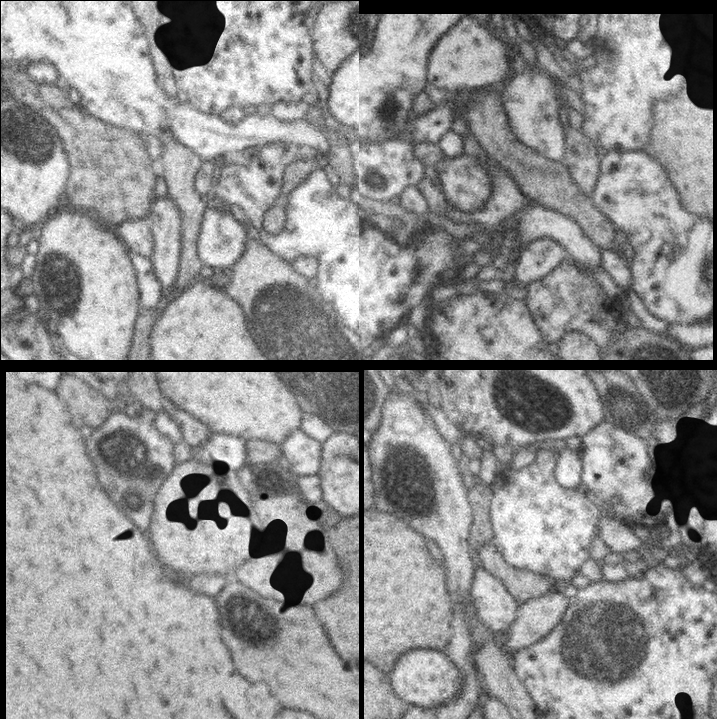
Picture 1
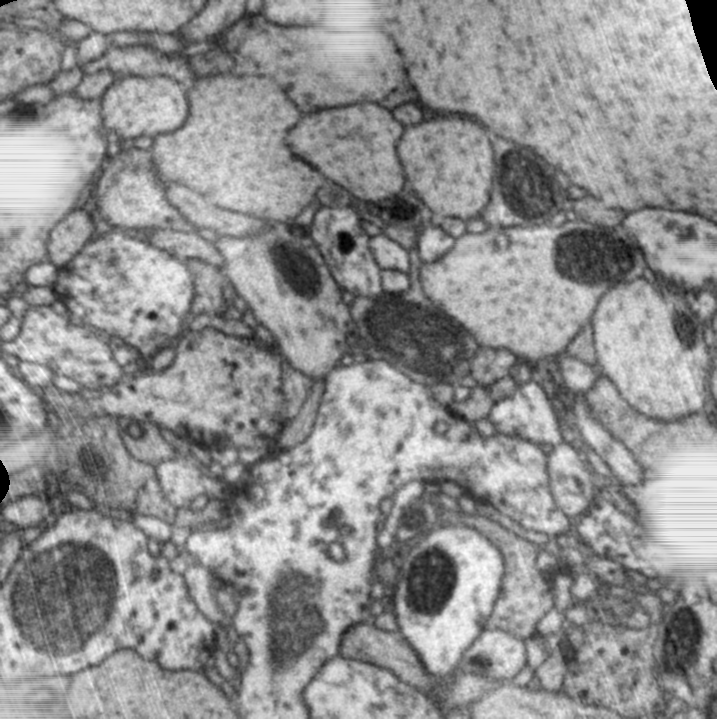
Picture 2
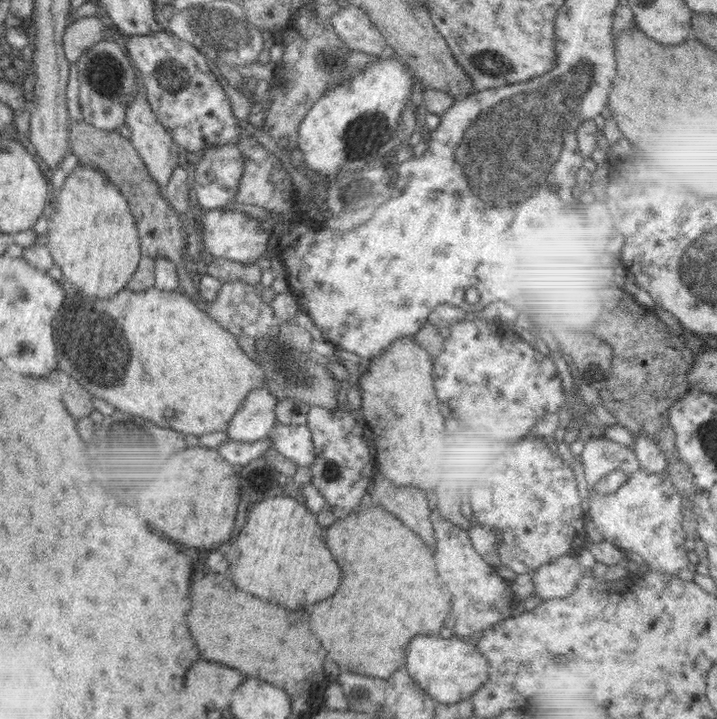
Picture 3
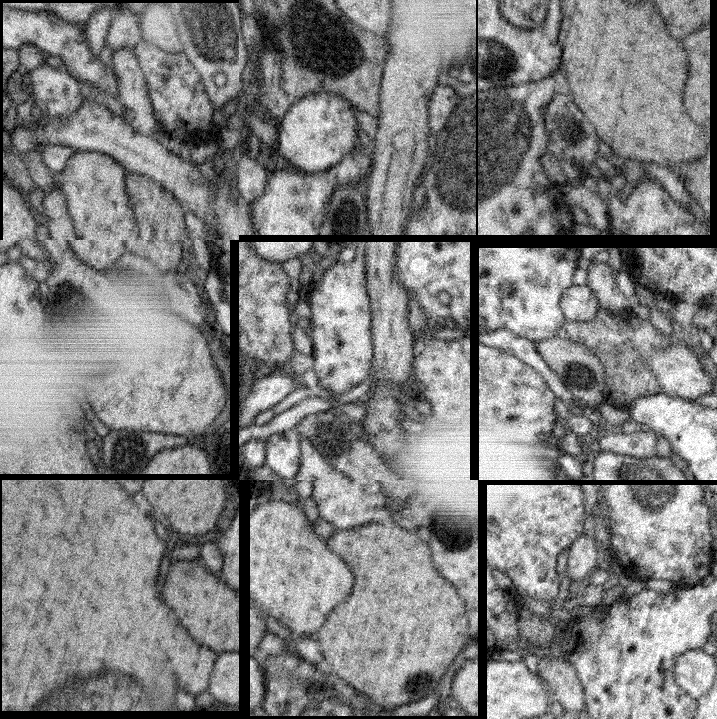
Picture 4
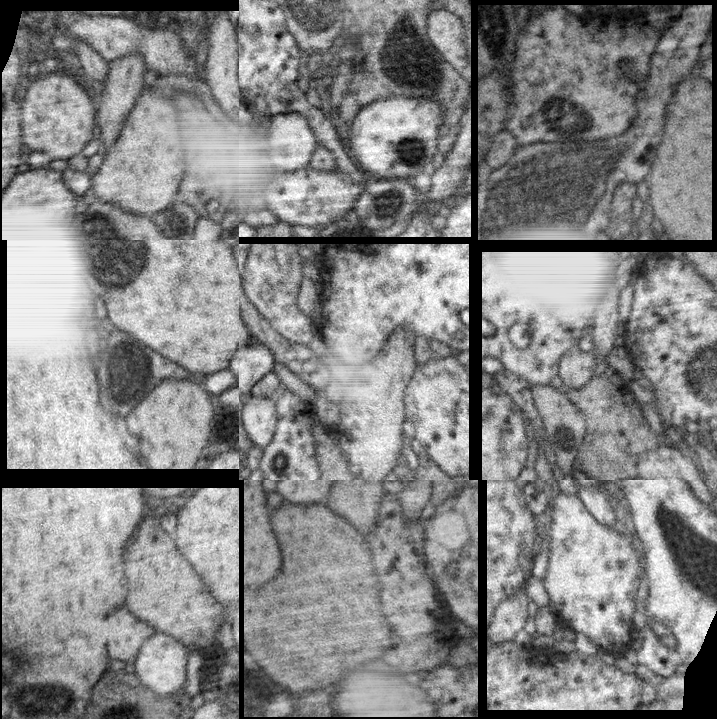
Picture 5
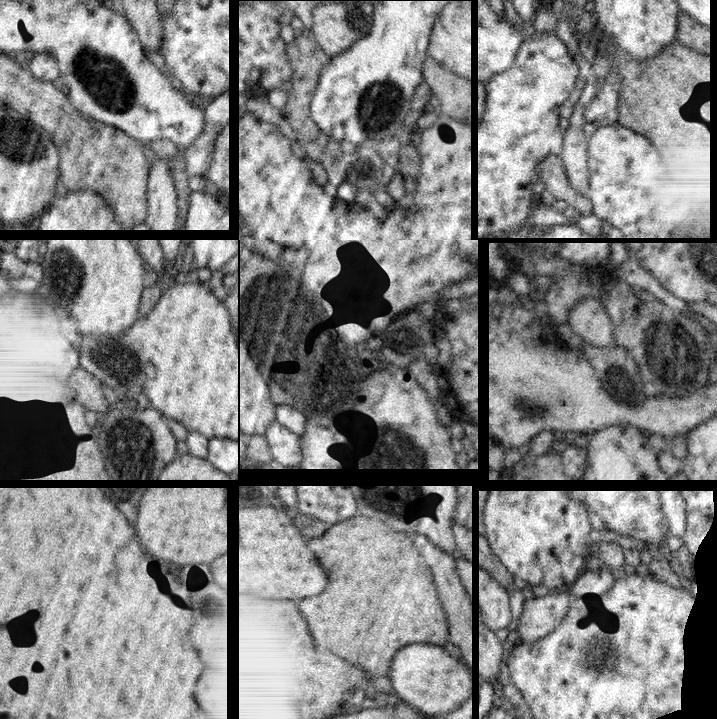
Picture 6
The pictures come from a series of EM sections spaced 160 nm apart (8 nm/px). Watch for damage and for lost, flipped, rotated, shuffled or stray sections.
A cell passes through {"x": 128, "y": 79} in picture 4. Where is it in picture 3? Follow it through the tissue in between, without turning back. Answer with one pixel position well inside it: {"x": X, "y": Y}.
{"x": 154, "y": 143}

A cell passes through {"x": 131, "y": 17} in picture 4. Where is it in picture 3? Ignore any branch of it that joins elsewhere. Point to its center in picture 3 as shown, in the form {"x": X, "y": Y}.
{"x": 82, "y": 34}

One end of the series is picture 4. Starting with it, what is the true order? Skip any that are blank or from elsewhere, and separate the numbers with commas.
4, 5, 3, 2, 6, 1

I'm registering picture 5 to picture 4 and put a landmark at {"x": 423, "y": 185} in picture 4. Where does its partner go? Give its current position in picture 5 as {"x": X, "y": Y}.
{"x": 461, "y": 218}

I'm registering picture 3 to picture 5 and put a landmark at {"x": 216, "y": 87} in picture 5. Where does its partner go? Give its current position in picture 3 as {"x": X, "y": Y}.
{"x": 135, "y": 129}

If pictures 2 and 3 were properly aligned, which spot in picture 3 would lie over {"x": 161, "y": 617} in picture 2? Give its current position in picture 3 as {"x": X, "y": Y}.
{"x": 650, "y": 206}

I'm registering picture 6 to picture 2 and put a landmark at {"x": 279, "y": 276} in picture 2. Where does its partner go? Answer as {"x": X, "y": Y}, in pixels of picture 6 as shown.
{"x": 407, "y": 456}

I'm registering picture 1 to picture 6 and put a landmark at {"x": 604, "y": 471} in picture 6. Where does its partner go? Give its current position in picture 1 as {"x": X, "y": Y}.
{"x": 597, "y": 477}

